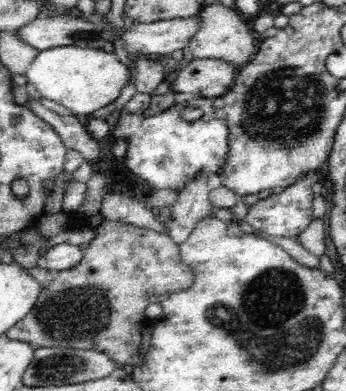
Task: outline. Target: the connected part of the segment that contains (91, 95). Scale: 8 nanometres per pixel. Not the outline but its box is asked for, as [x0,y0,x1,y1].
[25,45,130,119]

